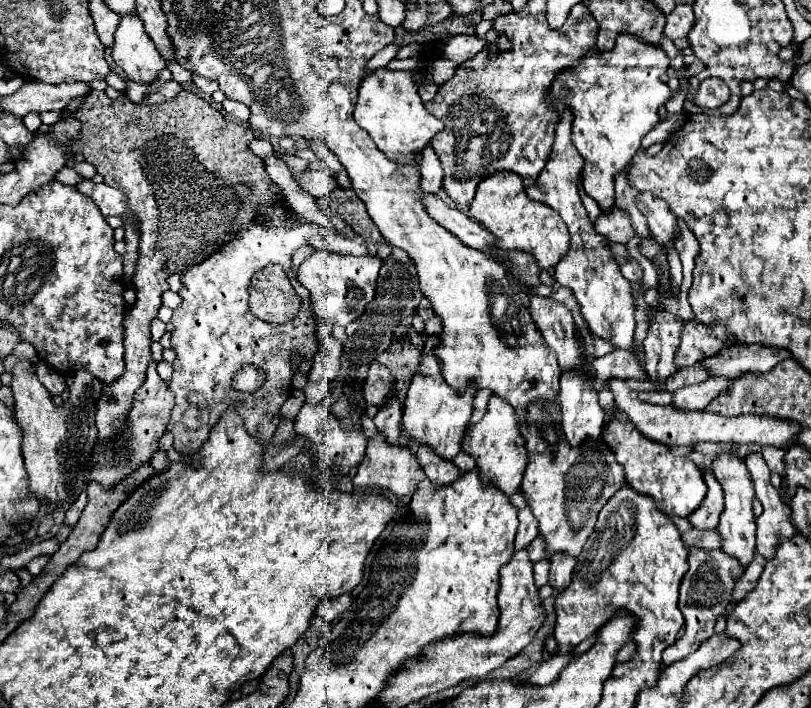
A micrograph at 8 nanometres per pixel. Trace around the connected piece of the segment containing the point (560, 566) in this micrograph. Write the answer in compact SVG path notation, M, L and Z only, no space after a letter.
M556 552L556 556L552 556L550 562L552 562L552 566L550 566L550 580L548 580L548 584L558 588L558 590L564 590L570 584L572 570L576 566L576 558L568 556L566 552Z

